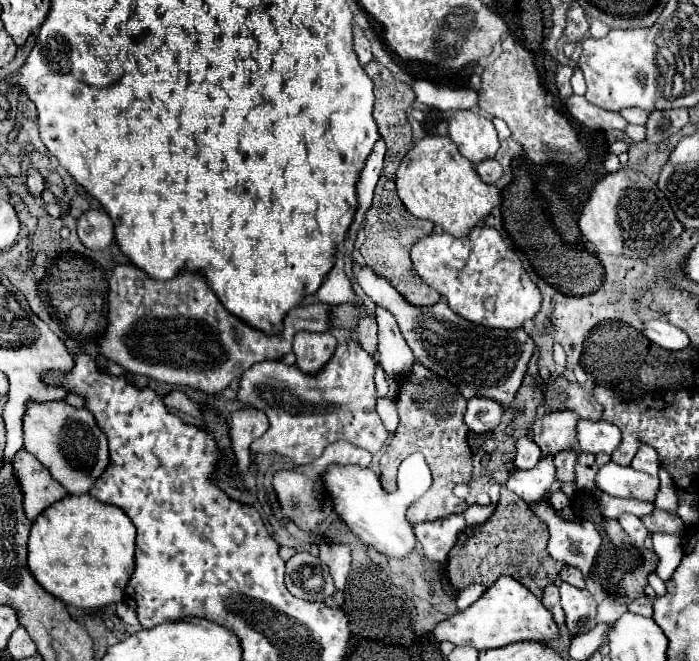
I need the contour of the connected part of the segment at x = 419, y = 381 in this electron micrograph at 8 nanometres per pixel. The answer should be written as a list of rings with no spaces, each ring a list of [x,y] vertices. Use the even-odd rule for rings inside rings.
[[[416,363],[416,371],[414,371],[412,379],[404,381],[400,385],[396,407],[398,407],[398,415],[400,415],[400,425],[380,459],[382,487],[386,491],[394,491],[398,465],[410,453],[418,451],[426,457],[426,463],[434,477],[434,483],[426,491],[426,495],[420,497],[408,509],[410,523],[416,525],[416,523],[424,523],[424,521],[436,521],[442,517],[450,517],[454,513],[464,513],[468,509],[468,503],[458,499],[452,493],[452,489],[458,483],[470,483],[472,469],[474,469],[474,465],[472,465],[474,455],[466,441],[466,437],[468,437],[468,427],[464,423],[466,399],[460,395],[460,391],[452,383],[448,383],[446,379],[428,371],[426,367],[420,367],[420,363]]]

